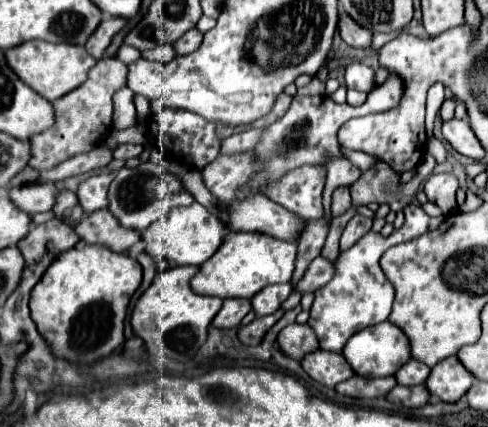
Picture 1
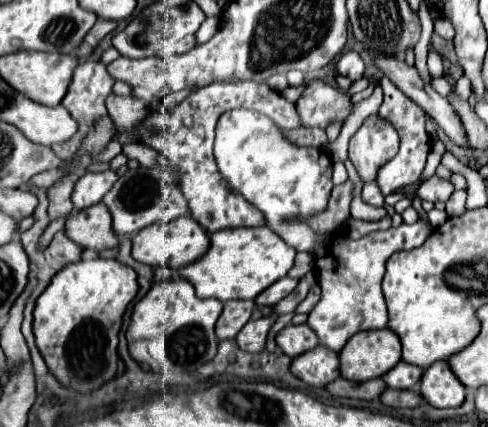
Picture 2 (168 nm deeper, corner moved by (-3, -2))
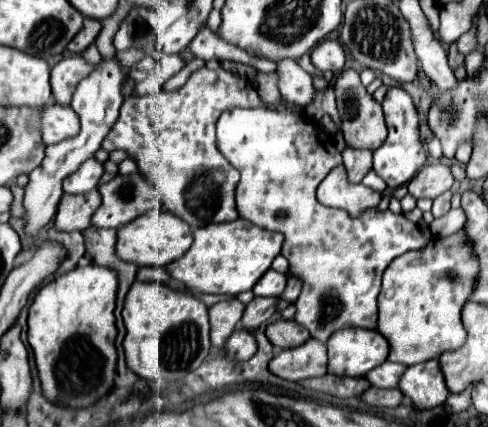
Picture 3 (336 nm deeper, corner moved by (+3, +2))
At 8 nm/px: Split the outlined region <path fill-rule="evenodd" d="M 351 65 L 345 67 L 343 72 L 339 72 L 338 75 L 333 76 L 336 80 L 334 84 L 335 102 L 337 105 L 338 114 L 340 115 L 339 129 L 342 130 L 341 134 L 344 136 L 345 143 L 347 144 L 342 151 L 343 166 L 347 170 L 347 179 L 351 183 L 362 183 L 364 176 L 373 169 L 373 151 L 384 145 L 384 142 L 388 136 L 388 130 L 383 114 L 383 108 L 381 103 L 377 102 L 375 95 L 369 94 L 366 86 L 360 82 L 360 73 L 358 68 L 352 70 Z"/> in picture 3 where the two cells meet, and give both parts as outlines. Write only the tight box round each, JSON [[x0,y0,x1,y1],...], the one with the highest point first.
[[333,65,388,151],[342,145,373,183]]

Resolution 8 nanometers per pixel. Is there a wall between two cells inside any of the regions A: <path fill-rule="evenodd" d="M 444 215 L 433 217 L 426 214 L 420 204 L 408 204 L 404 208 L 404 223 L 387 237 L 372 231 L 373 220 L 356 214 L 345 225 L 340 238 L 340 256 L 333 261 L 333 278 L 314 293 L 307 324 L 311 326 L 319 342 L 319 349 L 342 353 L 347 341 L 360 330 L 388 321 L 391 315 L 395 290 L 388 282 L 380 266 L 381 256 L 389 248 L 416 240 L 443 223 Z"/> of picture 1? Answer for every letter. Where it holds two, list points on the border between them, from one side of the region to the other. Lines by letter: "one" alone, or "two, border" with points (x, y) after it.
A: two, border (371, 231), (367, 231), (348, 248), (340, 252)

